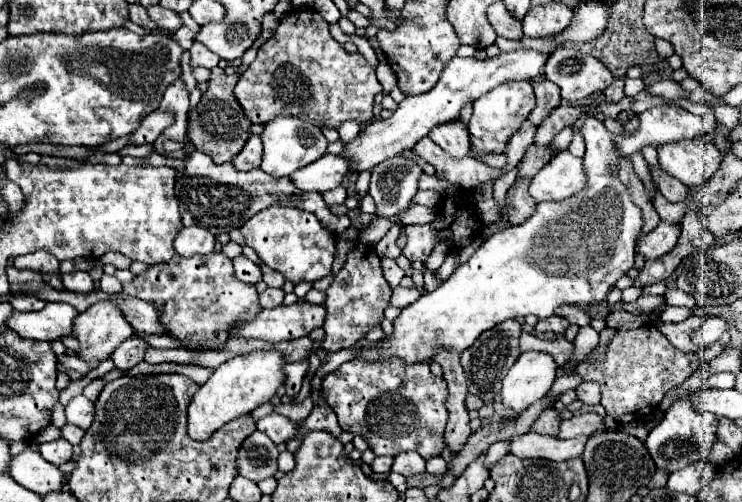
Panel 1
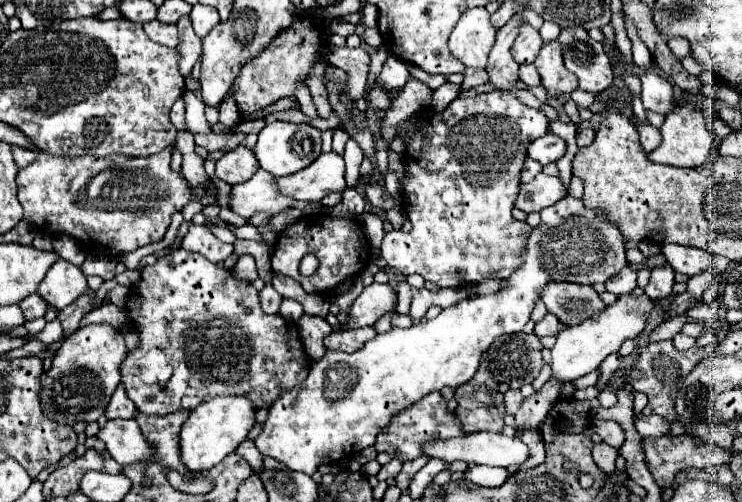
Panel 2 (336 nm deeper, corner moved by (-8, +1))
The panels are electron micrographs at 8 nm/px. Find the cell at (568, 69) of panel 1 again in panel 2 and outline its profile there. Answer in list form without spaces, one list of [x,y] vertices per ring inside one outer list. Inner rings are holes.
[[[570,27],[560,31],[560,47],[564,65],[578,77],[578,89],[600,93],[612,85],[612,65],[604,53],[602,43],[590,39],[582,27]]]

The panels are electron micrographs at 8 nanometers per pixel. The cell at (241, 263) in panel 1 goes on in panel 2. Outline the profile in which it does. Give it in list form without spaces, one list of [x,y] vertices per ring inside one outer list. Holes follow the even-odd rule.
[[[240,255],[238,263],[232,269],[232,275],[236,275],[236,279],[244,279],[244,281],[254,281],[258,279],[258,271],[256,271],[256,263],[252,255]]]

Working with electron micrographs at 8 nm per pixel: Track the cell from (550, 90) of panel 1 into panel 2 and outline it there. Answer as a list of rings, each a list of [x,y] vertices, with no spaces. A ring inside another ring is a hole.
[[[548,133],[548,135],[532,141],[532,145],[528,145],[528,157],[540,161],[540,165],[556,163],[564,153],[566,153],[564,139],[558,135],[552,135],[552,133]]]

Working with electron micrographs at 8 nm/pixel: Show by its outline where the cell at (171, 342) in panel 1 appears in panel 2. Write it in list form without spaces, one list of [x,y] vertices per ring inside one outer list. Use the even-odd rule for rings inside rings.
[[[104,303],[100,309],[94,309],[90,311],[82,321],[80,321],[80,327],[86,327],[90,323],[108,323],[112,327],[116,327],[118,331],[126,331],[130,327],[130,319],[128,319],[128,313],[112,303]]]

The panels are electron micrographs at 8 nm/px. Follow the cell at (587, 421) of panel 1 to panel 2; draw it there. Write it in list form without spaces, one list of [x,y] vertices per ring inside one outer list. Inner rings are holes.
[[[640,415],[636,421],[636,431],[642,435],[642,437],[662,437],[662,435],[668,435],[670,433],[670,421],[666,419],[660,419],[660,415],[650,415],[650,417],[644,417]]]

